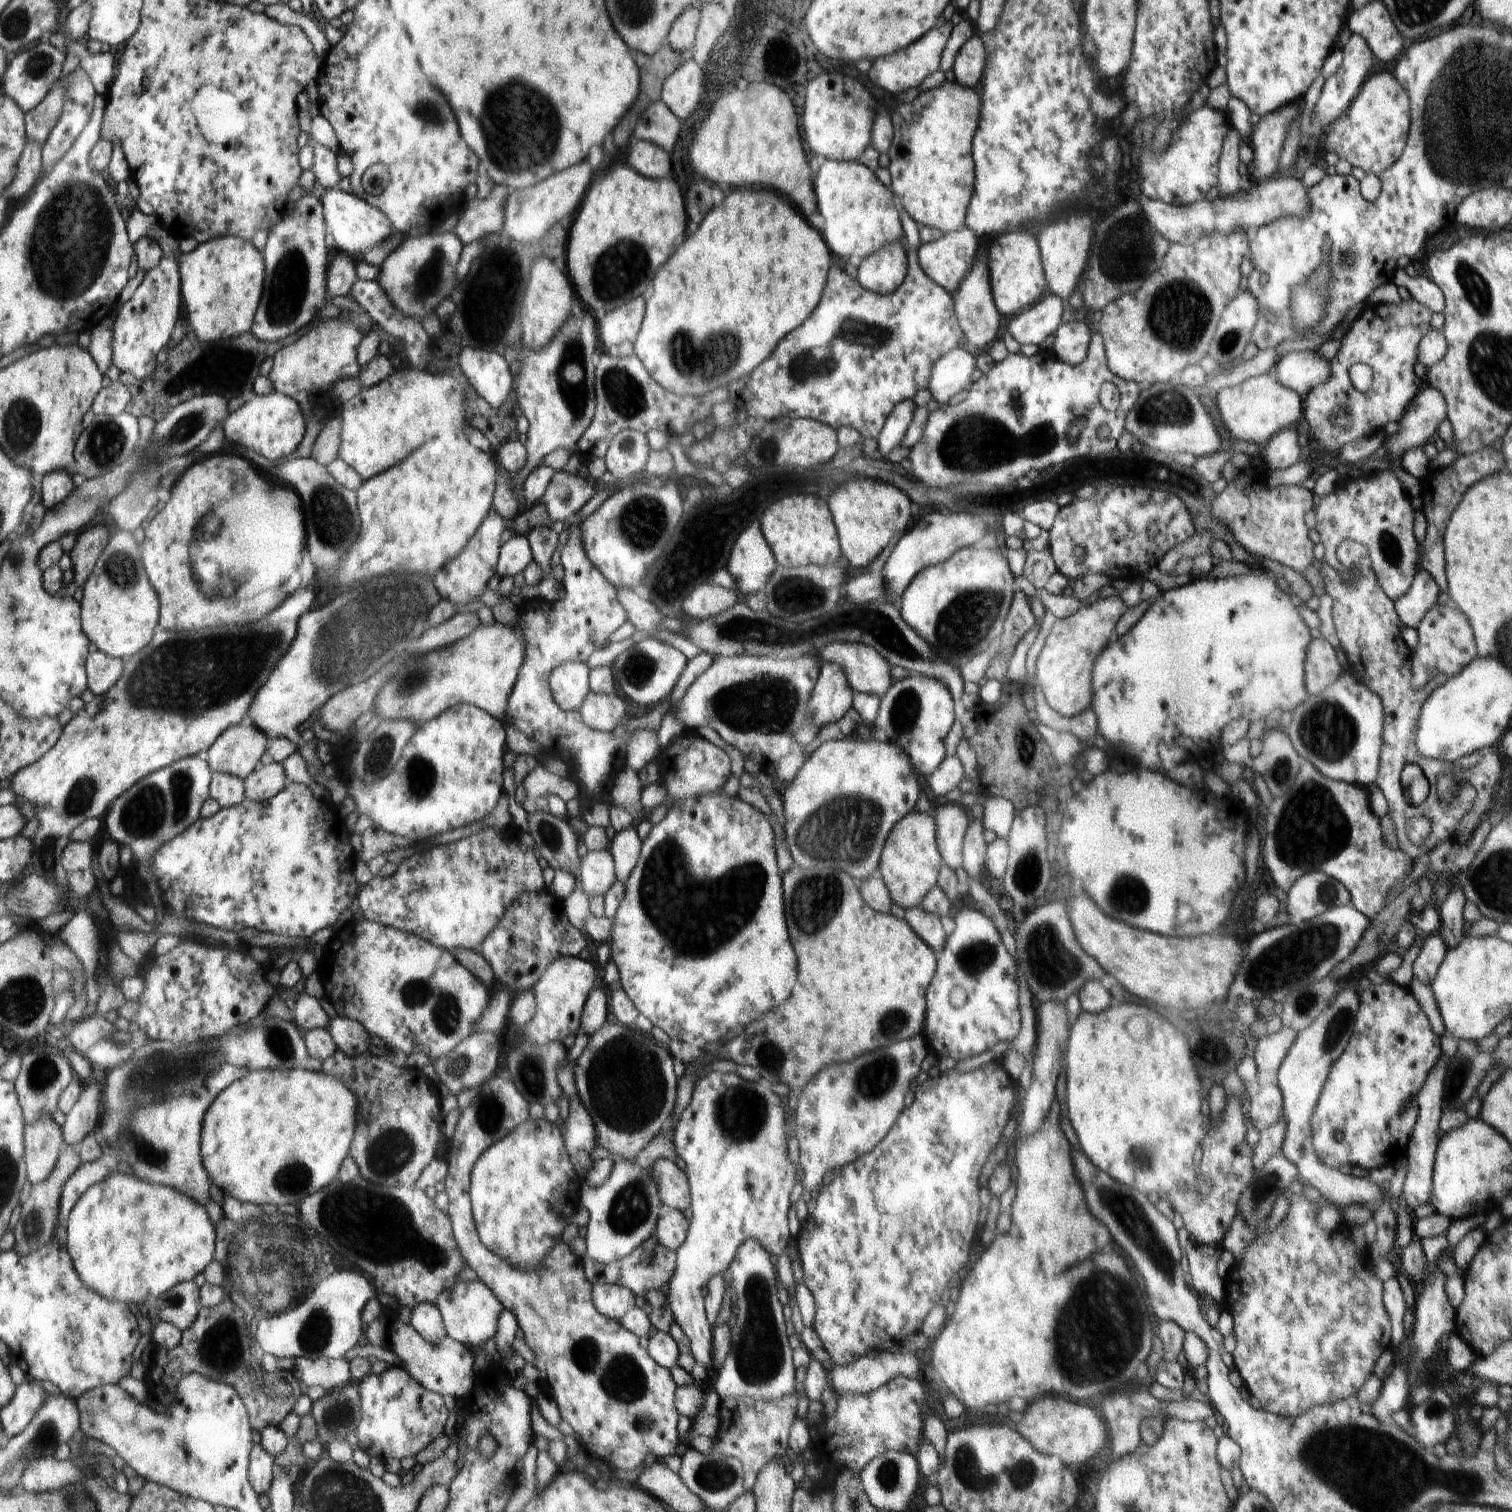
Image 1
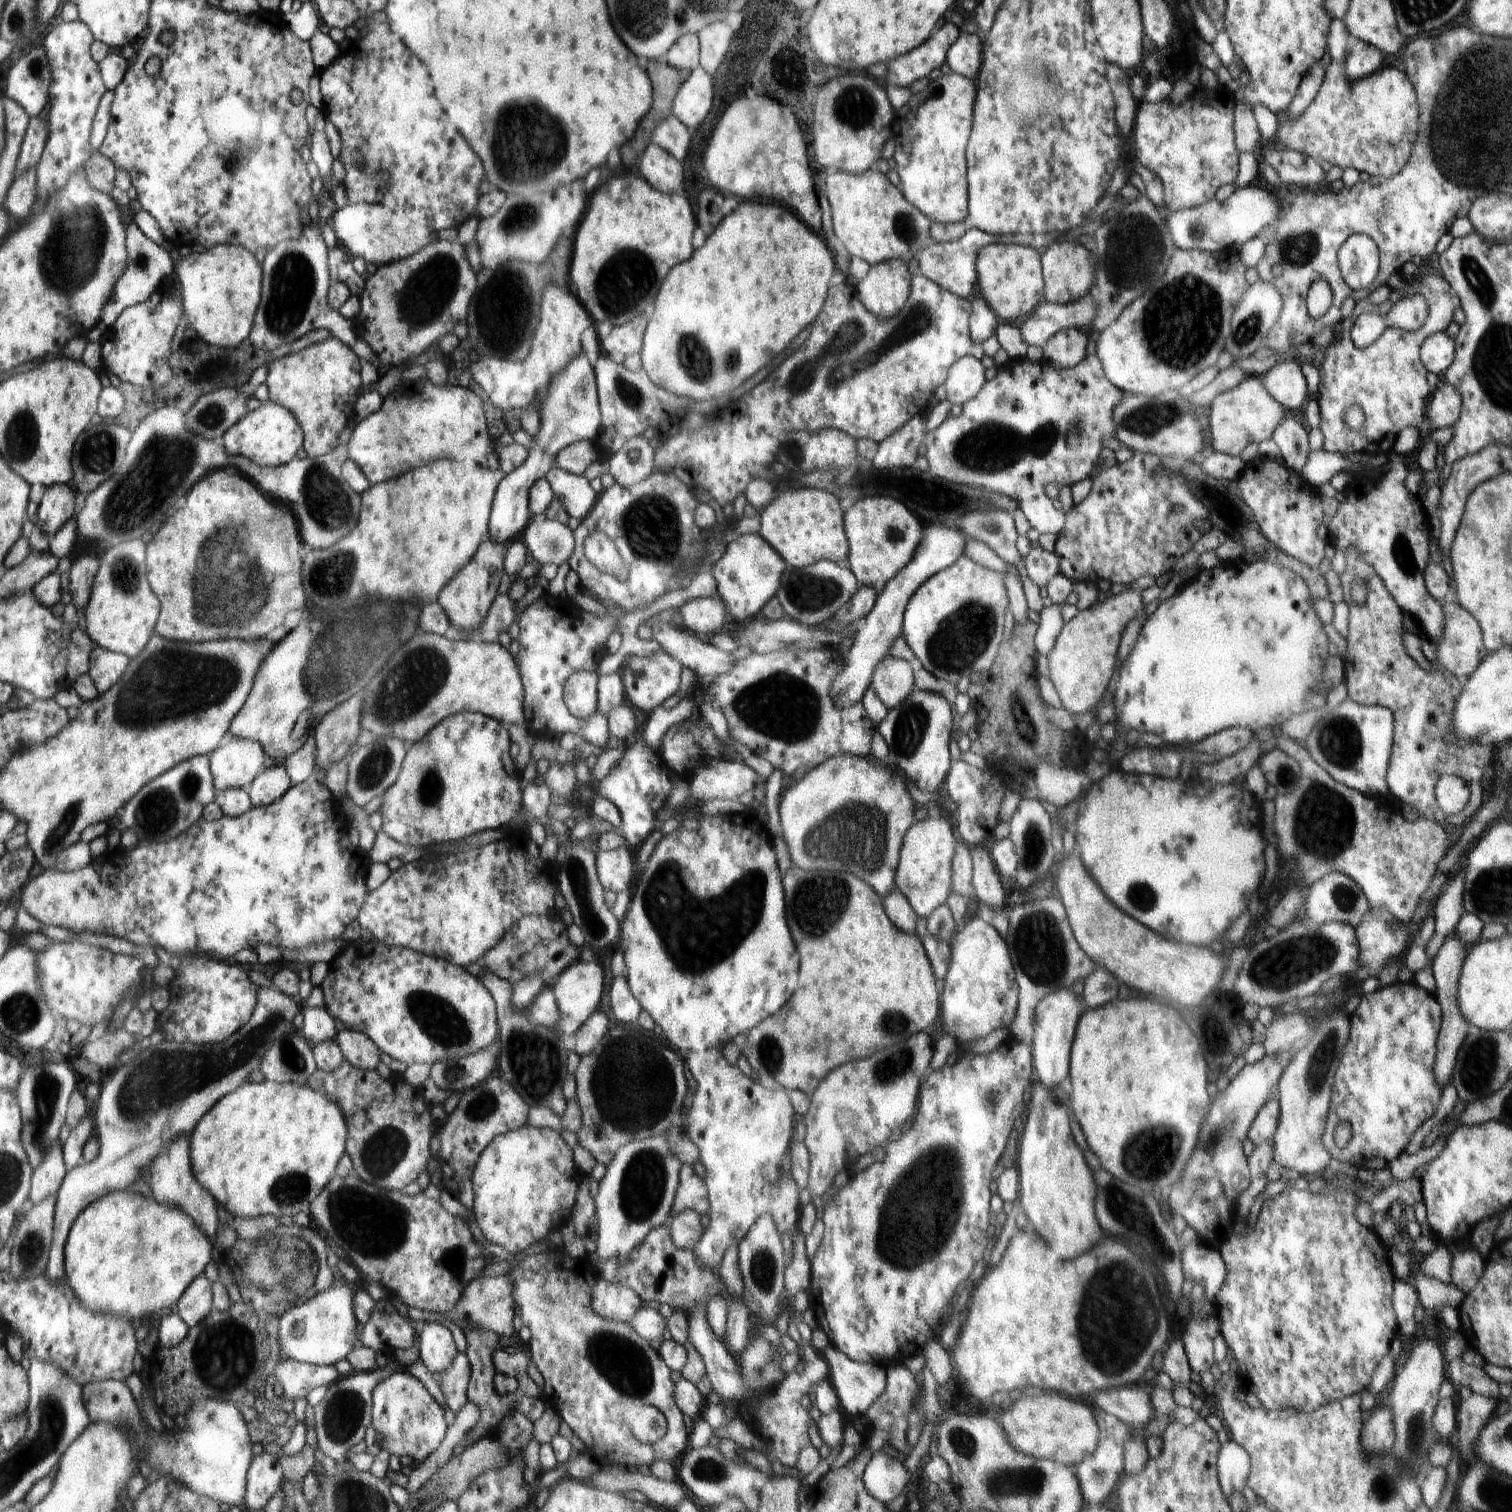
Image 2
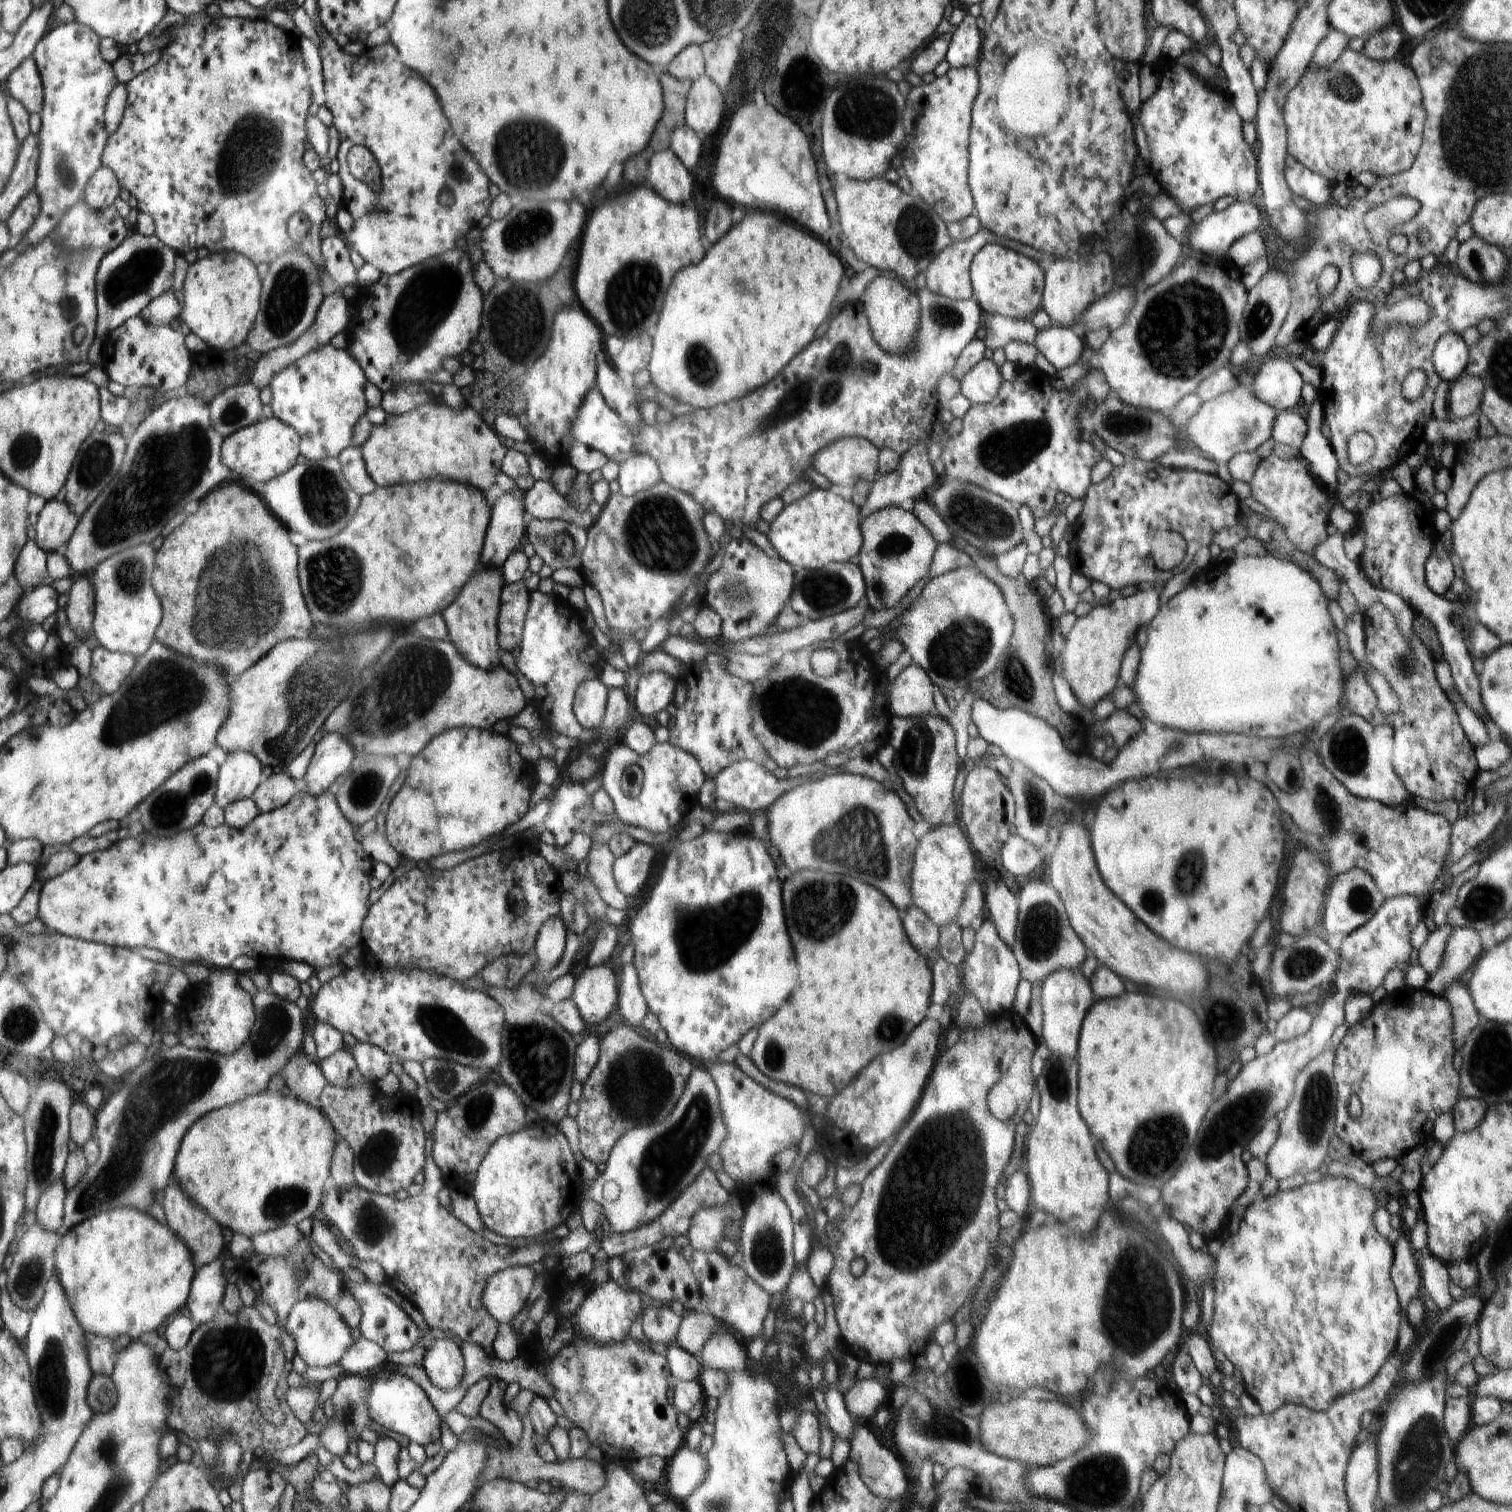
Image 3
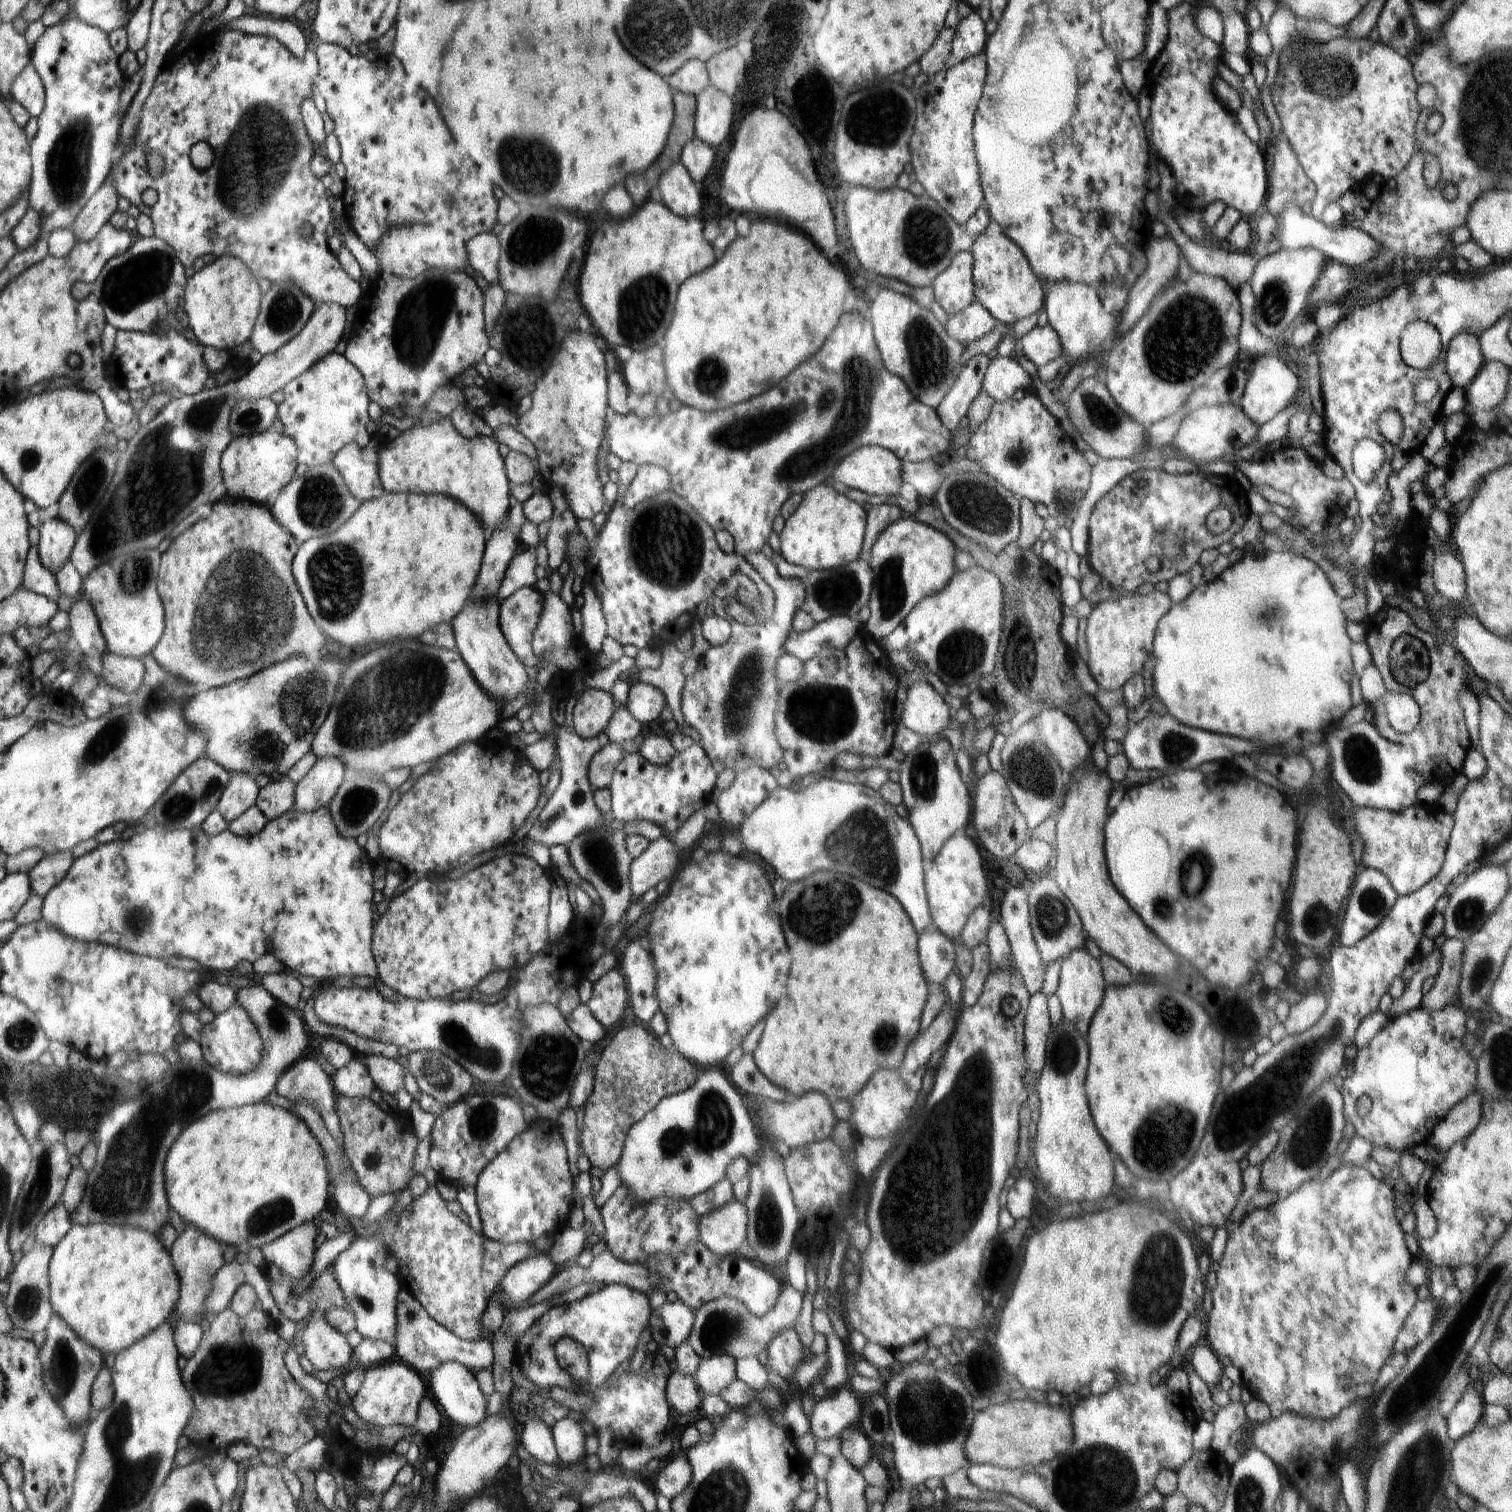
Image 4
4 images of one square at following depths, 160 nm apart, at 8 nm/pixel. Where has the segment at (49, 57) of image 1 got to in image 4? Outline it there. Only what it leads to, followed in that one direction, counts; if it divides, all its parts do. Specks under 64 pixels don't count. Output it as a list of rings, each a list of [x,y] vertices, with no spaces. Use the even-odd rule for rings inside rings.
[[[30,62],[29,66],[13,80],[12,98],[29,109],[29,115],[38,118],[45,106],[45,85]]]

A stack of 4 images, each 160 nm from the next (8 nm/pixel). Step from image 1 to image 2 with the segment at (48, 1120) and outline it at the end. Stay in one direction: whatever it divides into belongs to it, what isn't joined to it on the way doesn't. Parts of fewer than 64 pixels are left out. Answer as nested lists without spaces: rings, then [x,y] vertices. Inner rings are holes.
[[[58,1142],[51,1146],[47,1157],[34,1169],[33,1190],[30,1191],[33,1204],[40,1204],[48,1197],[56,1198],[66,1173],[63,1152]]]

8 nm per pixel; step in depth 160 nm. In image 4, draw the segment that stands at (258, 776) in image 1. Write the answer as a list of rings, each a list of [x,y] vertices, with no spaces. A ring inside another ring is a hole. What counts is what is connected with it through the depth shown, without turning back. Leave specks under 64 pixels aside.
[[[287,776],[271,778],[270,782],[265,787],[262,787],[261,794],[258,795],[255,805],[264,813],[268,821],[278,818],[280,815],[294,808],[295,784]]]

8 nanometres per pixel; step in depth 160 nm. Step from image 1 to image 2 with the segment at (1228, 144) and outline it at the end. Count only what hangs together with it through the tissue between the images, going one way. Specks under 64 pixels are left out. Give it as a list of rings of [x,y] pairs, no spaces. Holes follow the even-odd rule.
[[[1237,102],[1233,117],[1235,120],[1235,145],[1239,150],[1239,154],[1241,152],[1257,153],[1262,137],[1251,105]]]

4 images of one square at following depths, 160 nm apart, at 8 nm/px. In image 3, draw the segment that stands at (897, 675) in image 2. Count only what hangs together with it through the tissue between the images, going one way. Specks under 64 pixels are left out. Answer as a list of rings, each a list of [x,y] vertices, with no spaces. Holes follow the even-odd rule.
[[[910,664],[896,678],[890,688],[887,705],[892,714],[898,717],[917,717],[935,715],[932,691],[935,684],[928,678],[926,671],[916,664]]]

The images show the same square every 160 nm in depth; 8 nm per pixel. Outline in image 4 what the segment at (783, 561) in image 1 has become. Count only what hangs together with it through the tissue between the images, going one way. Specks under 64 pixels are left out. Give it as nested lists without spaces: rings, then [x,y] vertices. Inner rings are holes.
[[[820,484],[806,491],[798,508],[786,514],[784,529],[778,534],[781,544],[780,554],[790,564],[798,564],[815,571],[838,568],[844,563],[852,563],[859,558],[858,554],[861,554],[860,550],[865,540],[864,526],[866,526],[866,512],[856,502],[848,500],[841,490],[836,492],[832,486]]]

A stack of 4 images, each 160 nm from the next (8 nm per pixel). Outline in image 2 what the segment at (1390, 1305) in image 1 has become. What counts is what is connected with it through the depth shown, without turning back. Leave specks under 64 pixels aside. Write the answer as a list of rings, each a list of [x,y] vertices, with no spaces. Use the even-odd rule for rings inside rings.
[[[1395,1278],[1392,1304],[1394,1304],[1396,1318],[1398,1318],[1398,1328],[1400,1328],[1398,1333],[1404,1338],[1414,1336],[1417,1325],[1416,1319],[1414,1319],[1414,1310],[1420,1304],[1418,1291],[1409,1285],[1406,1280],[1400,1281]]]

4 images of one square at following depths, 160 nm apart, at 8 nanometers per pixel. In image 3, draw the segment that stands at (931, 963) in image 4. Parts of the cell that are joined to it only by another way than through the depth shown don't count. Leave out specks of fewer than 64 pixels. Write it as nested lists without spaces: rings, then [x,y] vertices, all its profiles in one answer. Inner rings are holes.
[[[912,904],[902,914],[903,927],[908,935],[909,941],[926,958],[932,954],[932,950],[939,948],[939,927],[920,910]]]

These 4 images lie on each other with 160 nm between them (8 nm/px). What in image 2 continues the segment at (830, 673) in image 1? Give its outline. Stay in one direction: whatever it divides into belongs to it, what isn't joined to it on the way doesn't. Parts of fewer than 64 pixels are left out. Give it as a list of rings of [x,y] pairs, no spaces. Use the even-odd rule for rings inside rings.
[[[930,523],[924,526],[923,537],[919,548],[911,561],[878,594],[873,609],[857,627],[856,638],[850,652],[844,658],[843,672],[838,674],[833,682],[833,698],[838,707],[845,707],[860,700],[865,700],[874,670],[886,657],[891,656],[891,650],[900,635],[903,634],[903,614],[912,595],[933,574],[948,568],[964,554],[965,538],[955,526],[950,529]]]

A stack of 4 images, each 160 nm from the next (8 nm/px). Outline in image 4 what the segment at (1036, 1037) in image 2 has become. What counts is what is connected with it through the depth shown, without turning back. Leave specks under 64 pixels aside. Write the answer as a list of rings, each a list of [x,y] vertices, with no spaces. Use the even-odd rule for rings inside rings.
[[[1078,949],[1061,960],[1059,985],[1055,994],[1062,1006],[1062,1019],[1070,1019],[1081,1035],[1087,1034],[1091,1020],[1103,1001],[1105,993],[1105,974],[1100,961],[1090,955],[1087,949]]]

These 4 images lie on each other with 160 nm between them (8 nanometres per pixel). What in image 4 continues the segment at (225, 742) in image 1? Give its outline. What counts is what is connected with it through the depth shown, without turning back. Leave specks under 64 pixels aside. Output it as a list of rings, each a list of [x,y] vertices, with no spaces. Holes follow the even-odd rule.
[[[234,771],[218,803],[218,812],[229,825],[257,803],[258,795],[254,778],[248,773]]]

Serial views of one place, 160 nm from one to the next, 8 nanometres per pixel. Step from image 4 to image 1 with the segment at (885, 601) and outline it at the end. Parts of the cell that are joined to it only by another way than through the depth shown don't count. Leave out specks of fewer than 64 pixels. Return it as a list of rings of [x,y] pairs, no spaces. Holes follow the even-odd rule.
[[[872,480],[846,482],[830,496],[830,508],[836,521],[842,554],[852,568],[870,566],[894,536],[904,536],[910,524],[910,499],[894,486]]]

